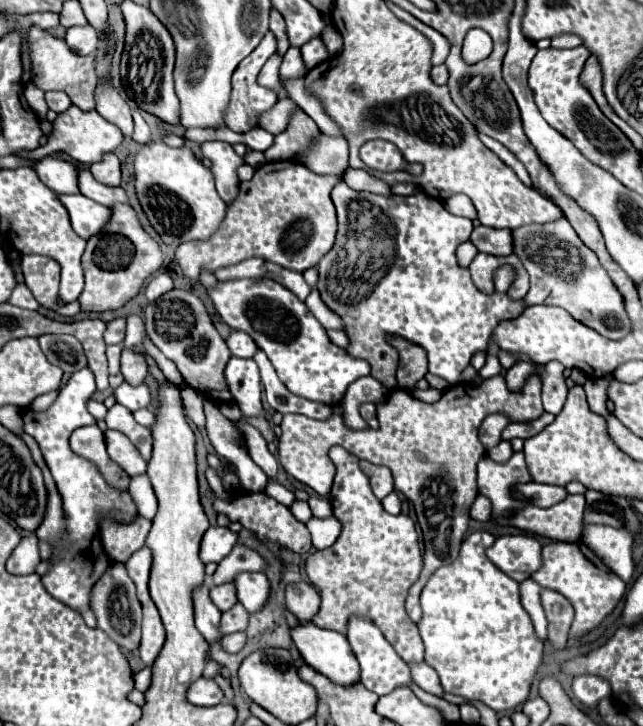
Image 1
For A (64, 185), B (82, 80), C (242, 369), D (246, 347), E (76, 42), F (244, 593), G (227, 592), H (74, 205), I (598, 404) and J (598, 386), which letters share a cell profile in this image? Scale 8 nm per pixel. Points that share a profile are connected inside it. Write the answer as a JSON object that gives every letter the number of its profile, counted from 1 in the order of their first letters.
{"A":1,"B":2,"C":3,"D":4,"E":5,"F":6,"G":7,"H":8,"I":9,"J":9}

